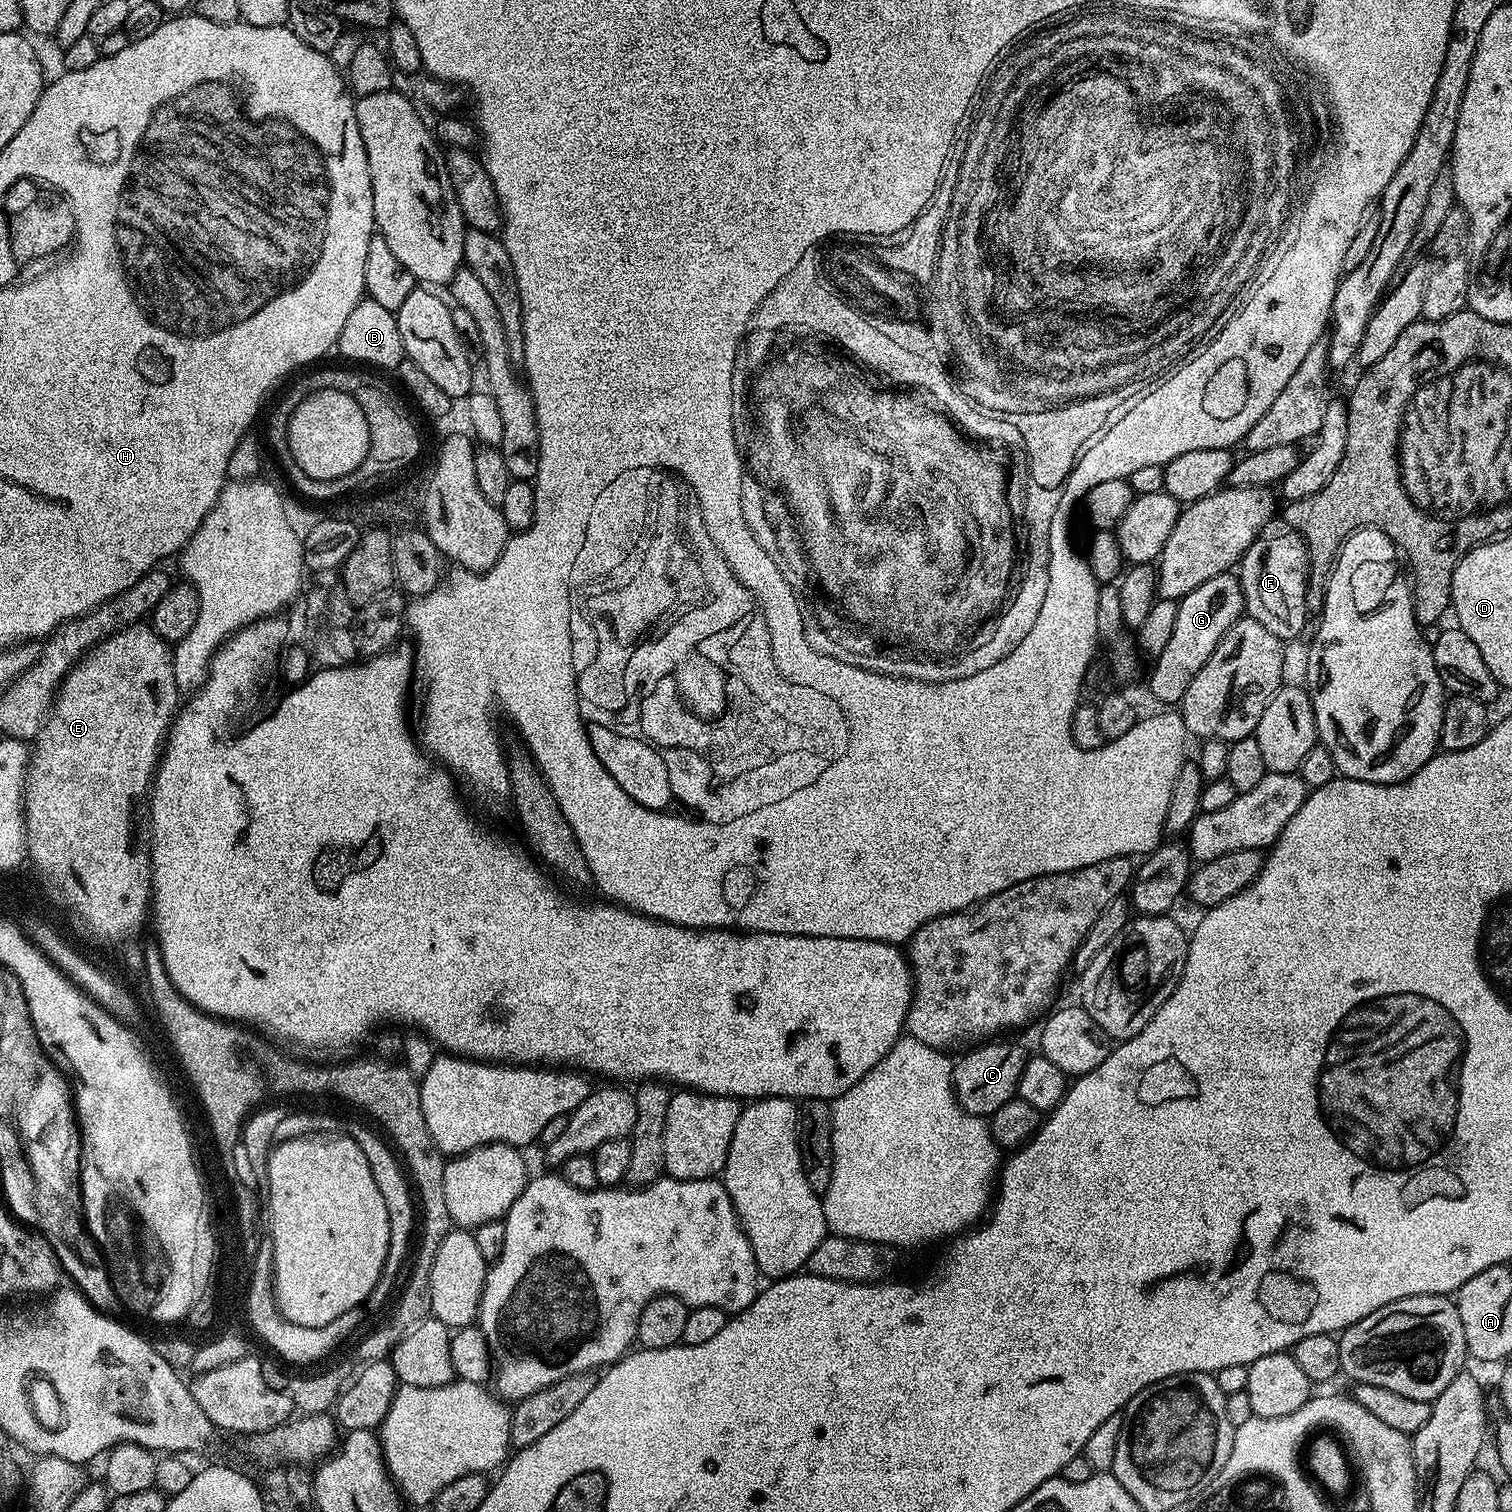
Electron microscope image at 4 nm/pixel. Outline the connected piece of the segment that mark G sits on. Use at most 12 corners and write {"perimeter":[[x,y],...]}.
{"perimeter":[[1239,575],[1182,597],[1148,688],[1179,705],[1194,674],[1245,615]]}

